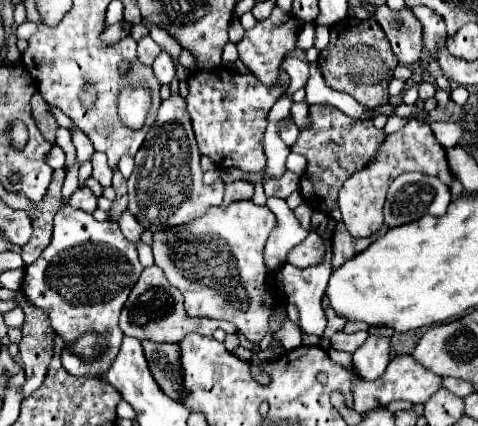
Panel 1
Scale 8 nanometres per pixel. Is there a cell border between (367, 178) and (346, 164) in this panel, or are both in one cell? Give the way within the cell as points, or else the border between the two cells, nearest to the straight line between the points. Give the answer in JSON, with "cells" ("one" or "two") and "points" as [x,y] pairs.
{"cells":"two","points":[[339,207],[338,197],[342,185],[355,172],[366,168],[369,162],[375,159],[379,146],[384,142]]}

